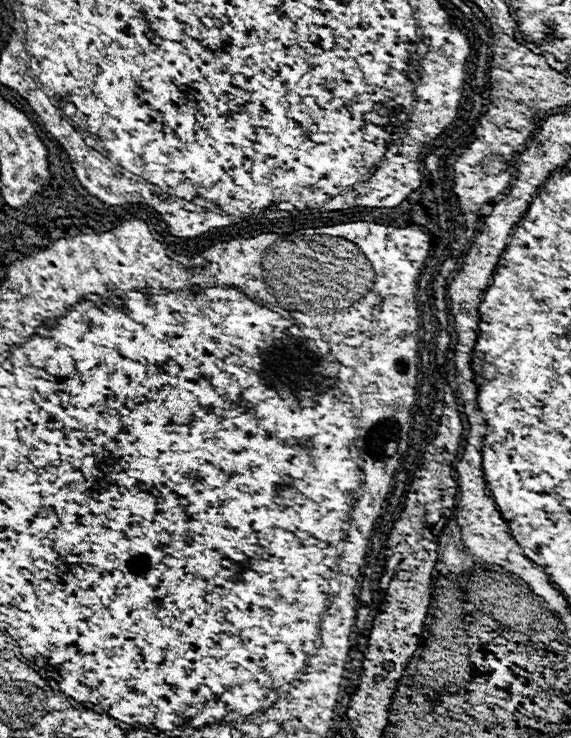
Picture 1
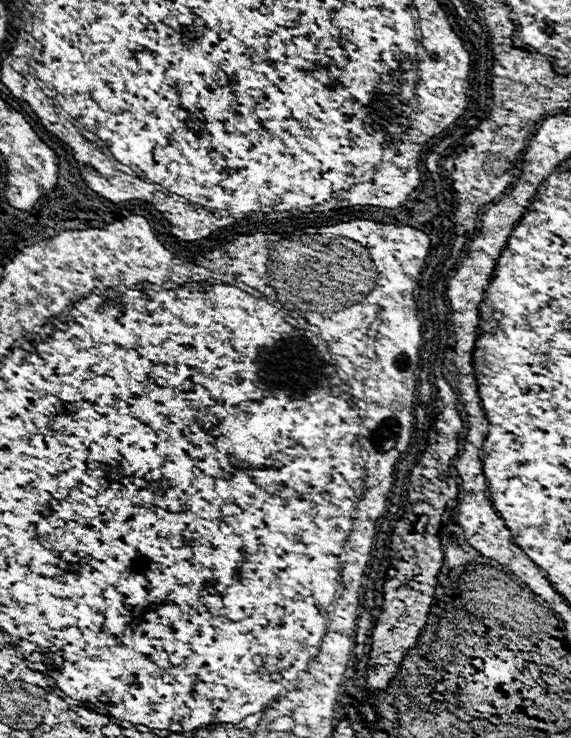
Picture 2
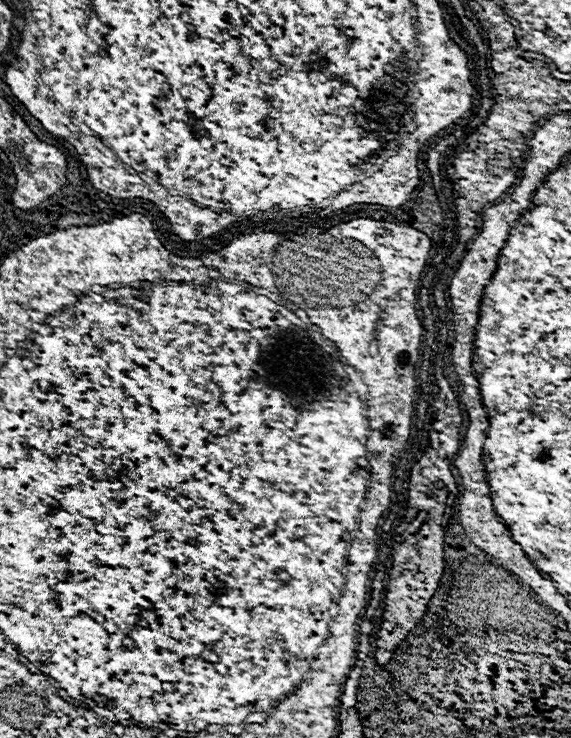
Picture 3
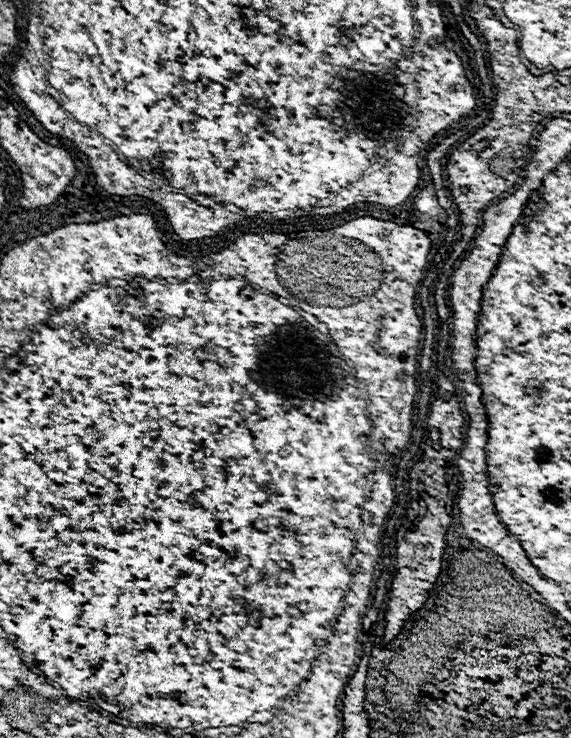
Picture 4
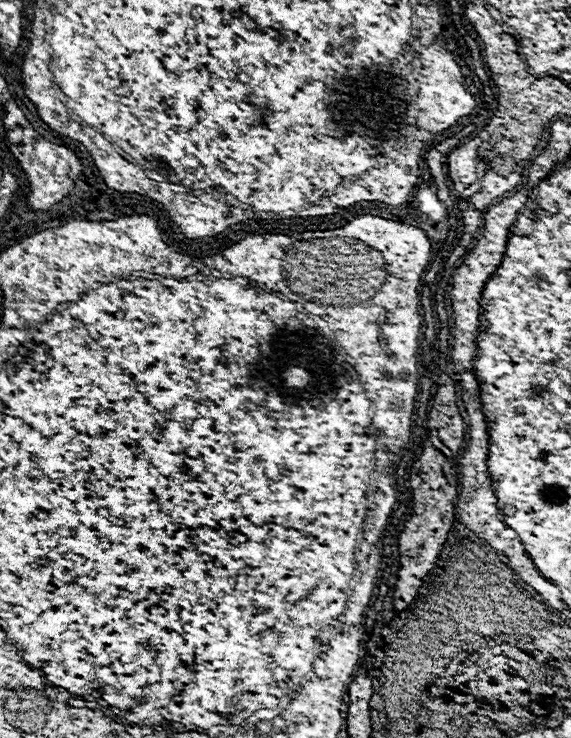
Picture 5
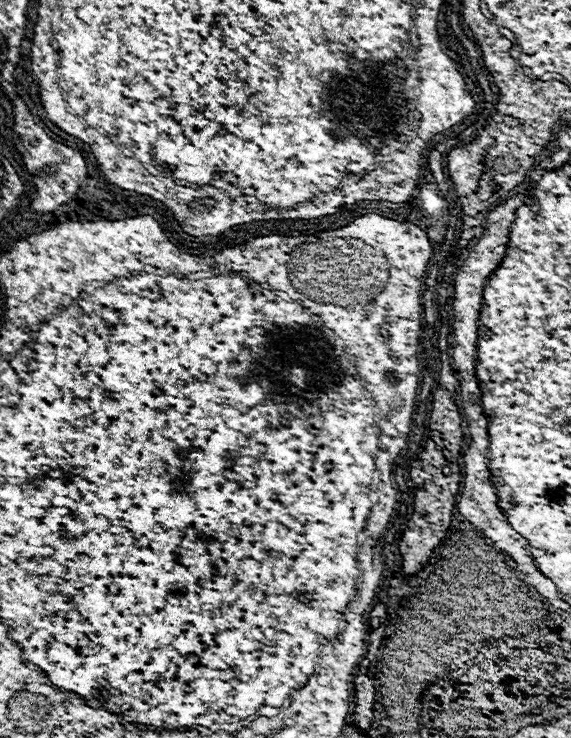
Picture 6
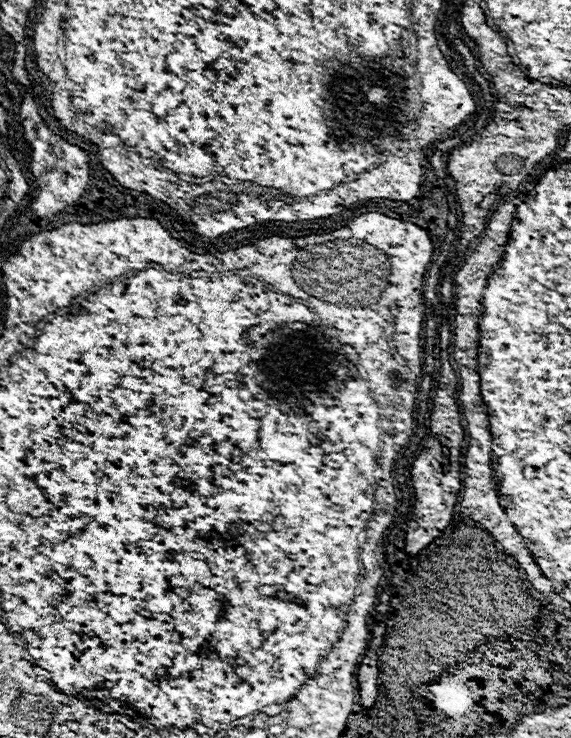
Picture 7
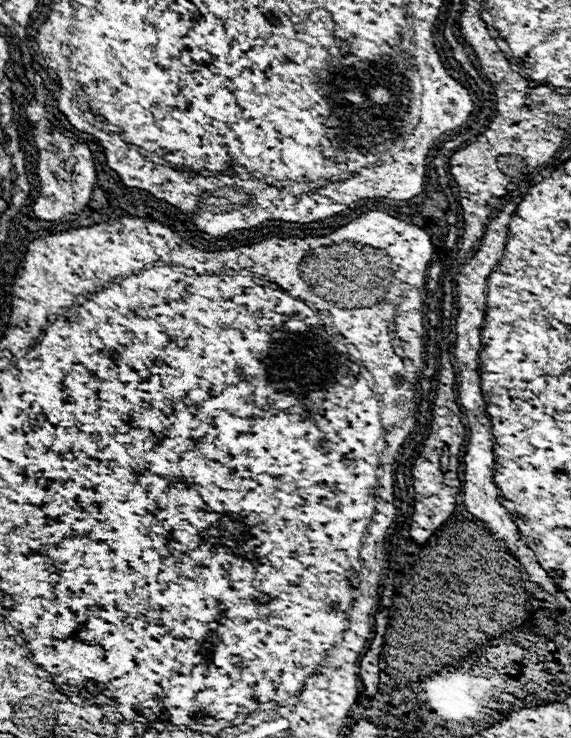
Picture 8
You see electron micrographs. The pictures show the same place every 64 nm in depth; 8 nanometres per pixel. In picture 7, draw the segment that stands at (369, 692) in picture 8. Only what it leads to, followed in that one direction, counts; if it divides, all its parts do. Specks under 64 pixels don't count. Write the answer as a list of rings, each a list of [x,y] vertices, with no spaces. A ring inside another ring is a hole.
[[[366,656],[360,664],[358,670],[358,696],[360,696],[360,704],[364,710],[370,710],[376,698],[376,658]]]

